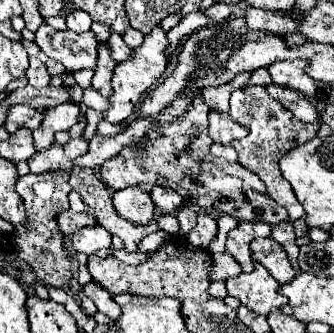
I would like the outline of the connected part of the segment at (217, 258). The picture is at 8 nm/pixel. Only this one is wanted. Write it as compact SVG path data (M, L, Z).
M229 253L213 255L213 267L211 267L211 281L225 281L229 277L237 277L241 273L241 265L229 257Z

